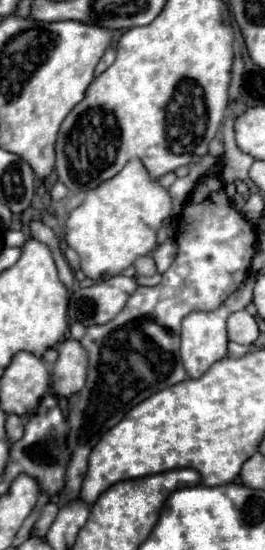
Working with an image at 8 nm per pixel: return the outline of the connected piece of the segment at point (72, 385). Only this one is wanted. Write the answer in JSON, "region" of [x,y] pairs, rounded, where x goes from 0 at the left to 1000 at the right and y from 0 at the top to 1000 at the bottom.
{"region":[[[242,618],[219,633],[219,655],[196,673],[196,713],[211,720],[272,724],[317,705],[332,647],[294,618]]]}

